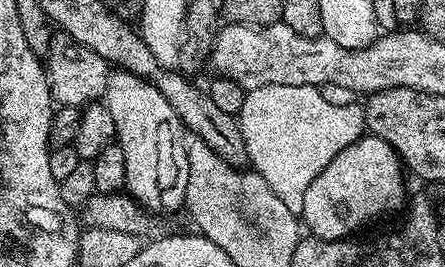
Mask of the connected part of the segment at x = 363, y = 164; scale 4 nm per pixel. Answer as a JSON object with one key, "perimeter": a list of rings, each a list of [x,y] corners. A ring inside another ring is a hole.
{"perimeter":[[[364,134],[352,146],[340,150],[304,193],[304,210],[300,220],[305,231],[321,240],[344,240],[355,235],[357,228],[377,218],[381,212],[390,212],[402,204],[406,184],[402,181],[404,165],[396,150],[375,136]]]}

